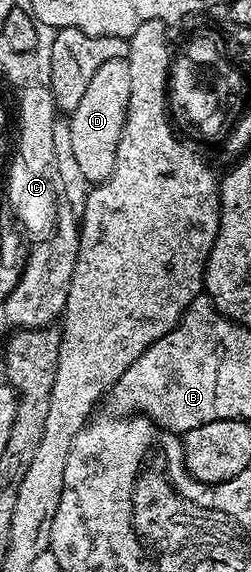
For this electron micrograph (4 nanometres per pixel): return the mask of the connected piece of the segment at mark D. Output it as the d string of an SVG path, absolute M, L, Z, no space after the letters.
M128 59L103 62L99 70L91 77L91 82L75 110L68 117L71 126L71 147L75 153L75 159L81 169L83 178L89 180L90 185L102 184L115 170L115 154L123 134L123 126L127 118L127 102L131 98L131 66Z

